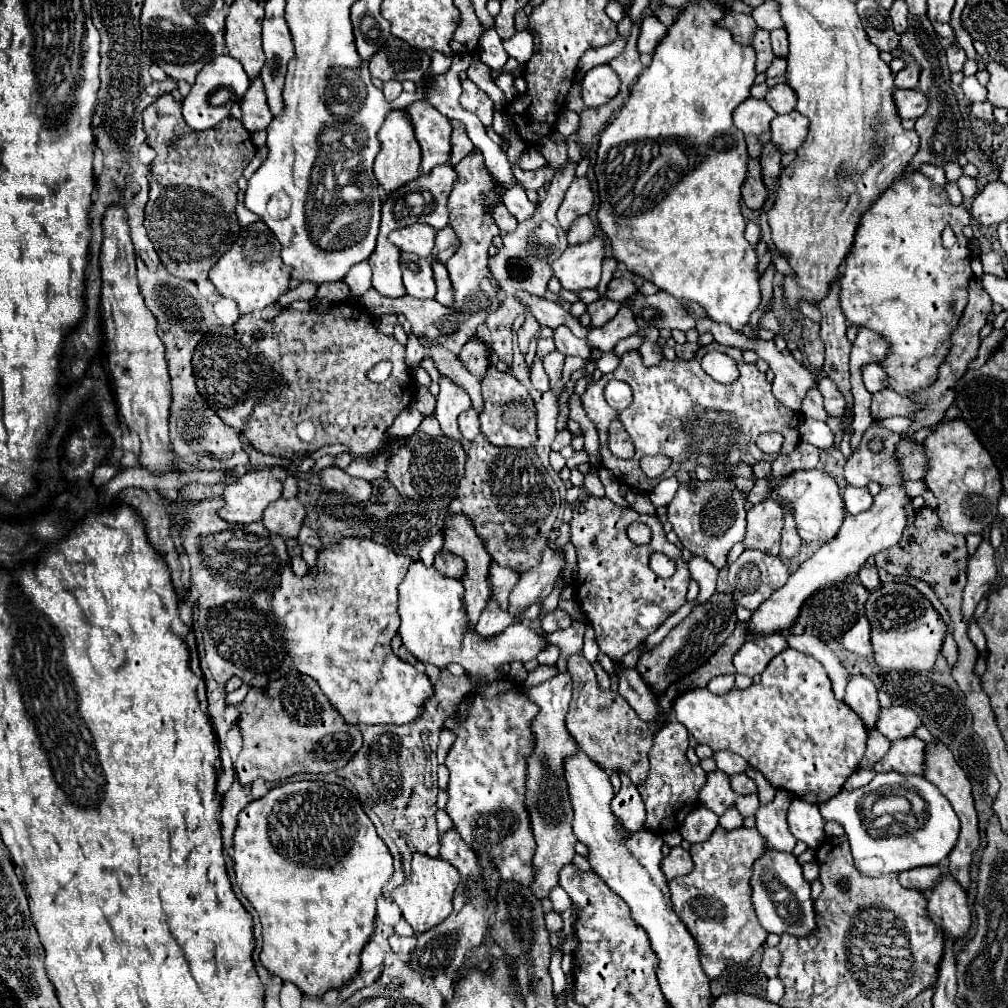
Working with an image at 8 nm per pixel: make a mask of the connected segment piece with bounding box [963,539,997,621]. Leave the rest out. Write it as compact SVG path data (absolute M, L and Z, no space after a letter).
M981 541L977 551L967 559L967 585L963 589L963 615L971 621L977 603L987 595L997 577L995 549L991 541Z

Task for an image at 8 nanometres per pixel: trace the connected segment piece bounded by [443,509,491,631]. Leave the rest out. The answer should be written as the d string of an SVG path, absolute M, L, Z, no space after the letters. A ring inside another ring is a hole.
M443 509L443 521L445 521L445 549L461 555L467 563L467 573L463 577L463 587L465 587L465 613L467 613L467 629L473 631L477 625L477 619L481 617L481 611L485 609L485 603L491 597L491 587L487 583L487 573L489 573L489 563L491 557L485 551L481 539L473 531L473 523L469 523L467 515L449 515L449 509Z

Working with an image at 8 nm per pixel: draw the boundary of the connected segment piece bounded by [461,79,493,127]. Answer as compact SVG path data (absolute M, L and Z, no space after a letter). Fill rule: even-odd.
M465 79L461 81L461 85L463 85L461 107L475 113L485 123L485 127L489 127L493 121L493 101L473 81Z

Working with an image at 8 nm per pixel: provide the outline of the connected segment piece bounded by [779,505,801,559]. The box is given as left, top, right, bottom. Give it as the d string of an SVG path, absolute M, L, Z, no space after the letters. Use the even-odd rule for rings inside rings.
M781 505L783 507L783 511L785 511L785 527L783 527L783 531L781 531L781 557L793 557L797 551L799 551L799 547L801 547L801 537L797 535L797 529L795 529L795 521L793 521L793 517L789 515L789 507L785 507L785 505Z

